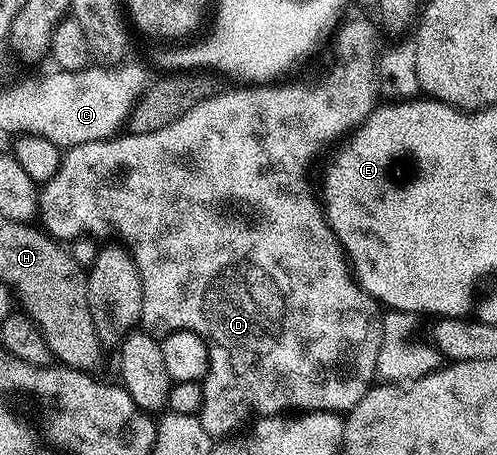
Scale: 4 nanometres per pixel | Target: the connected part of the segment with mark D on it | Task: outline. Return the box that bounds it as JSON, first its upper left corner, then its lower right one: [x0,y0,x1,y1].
[39,18,383,438]

